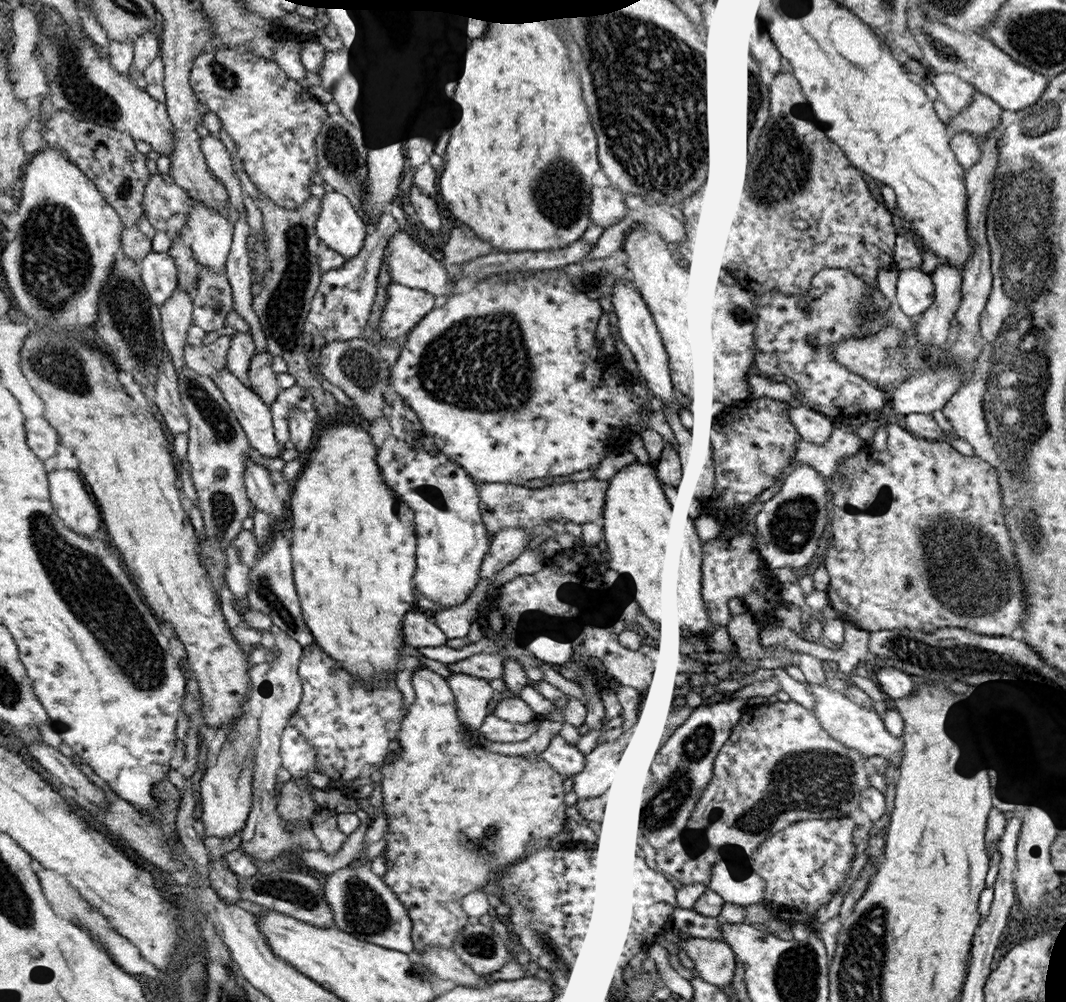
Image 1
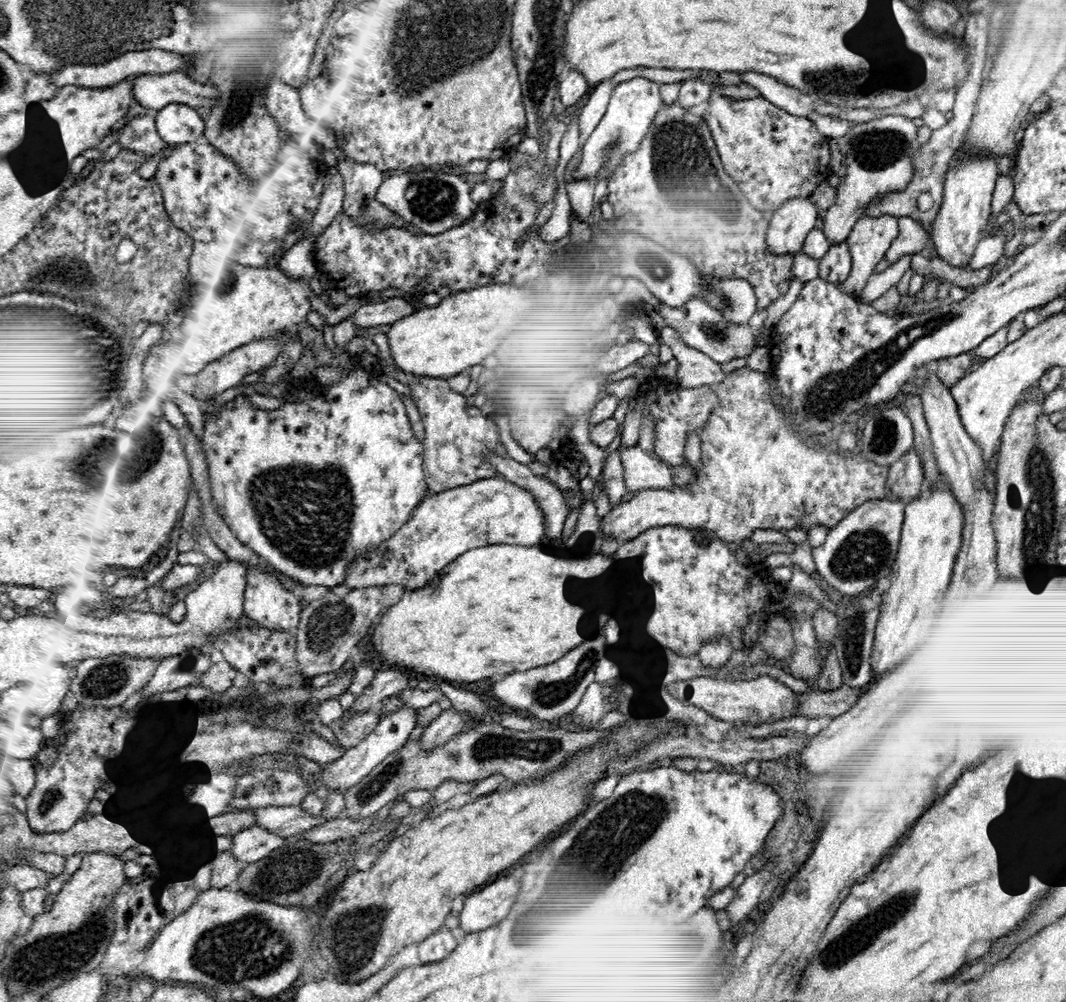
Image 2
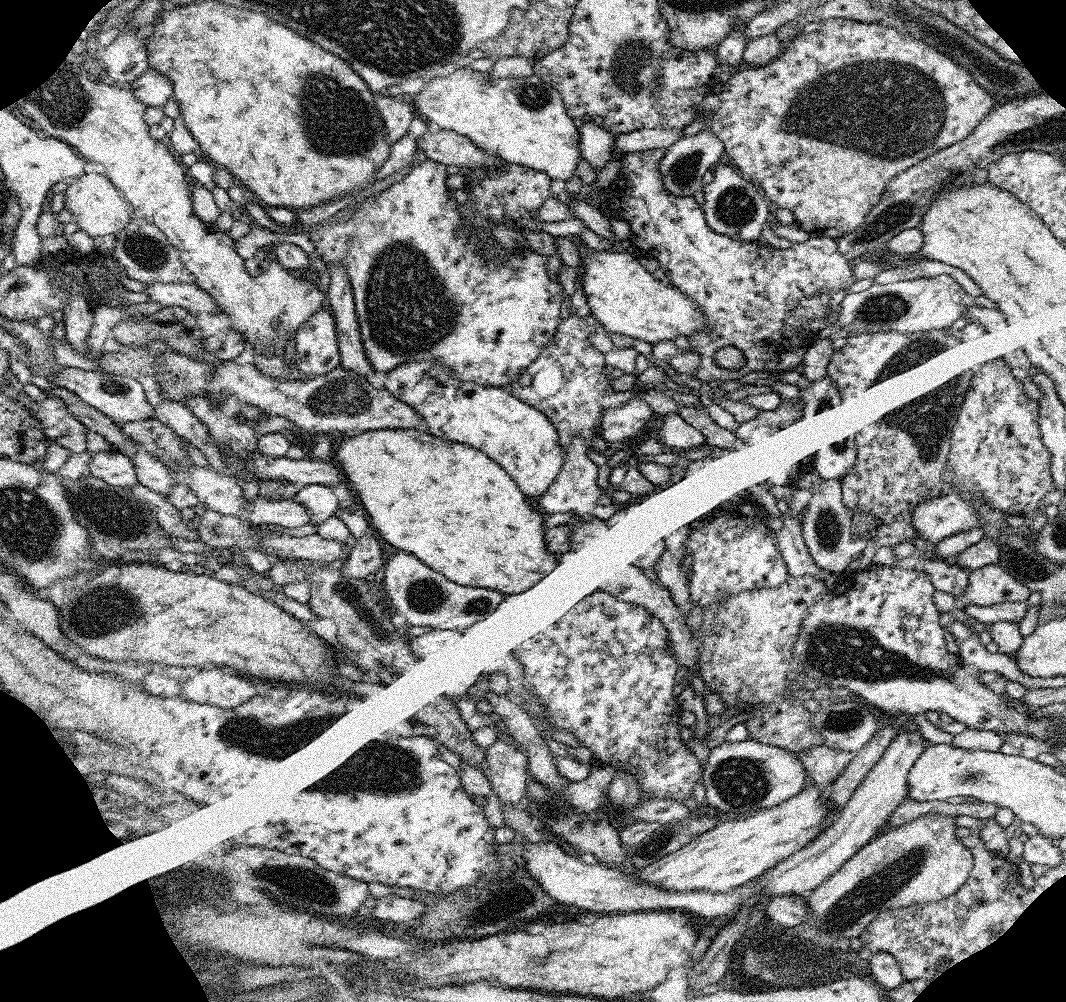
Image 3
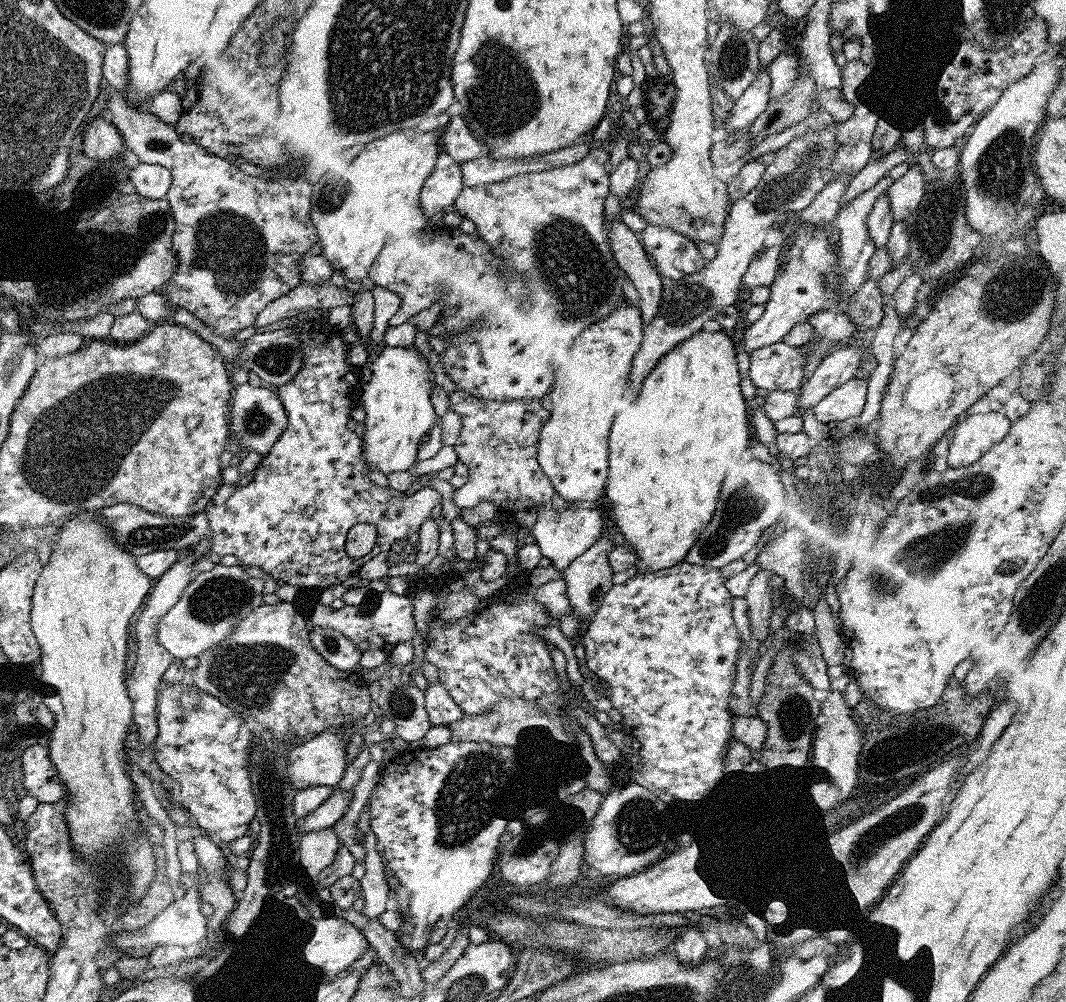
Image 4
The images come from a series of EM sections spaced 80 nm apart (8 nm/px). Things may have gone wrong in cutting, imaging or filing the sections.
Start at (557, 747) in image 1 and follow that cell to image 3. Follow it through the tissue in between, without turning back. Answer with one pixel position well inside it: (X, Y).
(791, 545)

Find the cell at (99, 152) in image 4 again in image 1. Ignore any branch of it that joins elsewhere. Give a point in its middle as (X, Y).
(936, 329)

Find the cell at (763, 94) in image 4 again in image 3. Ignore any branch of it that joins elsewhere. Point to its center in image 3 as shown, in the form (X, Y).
(190, 295)

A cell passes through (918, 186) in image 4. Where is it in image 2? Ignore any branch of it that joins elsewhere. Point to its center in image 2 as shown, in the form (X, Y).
(253, 840)

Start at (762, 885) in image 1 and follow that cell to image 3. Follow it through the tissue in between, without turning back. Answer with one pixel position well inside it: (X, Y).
(936, 520)

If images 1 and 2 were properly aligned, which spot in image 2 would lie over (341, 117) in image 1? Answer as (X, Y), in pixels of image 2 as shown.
(81, 679)

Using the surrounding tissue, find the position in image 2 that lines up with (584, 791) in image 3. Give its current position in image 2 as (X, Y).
(762, 686)

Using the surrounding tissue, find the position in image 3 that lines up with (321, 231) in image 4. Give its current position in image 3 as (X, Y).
(557, 112)

